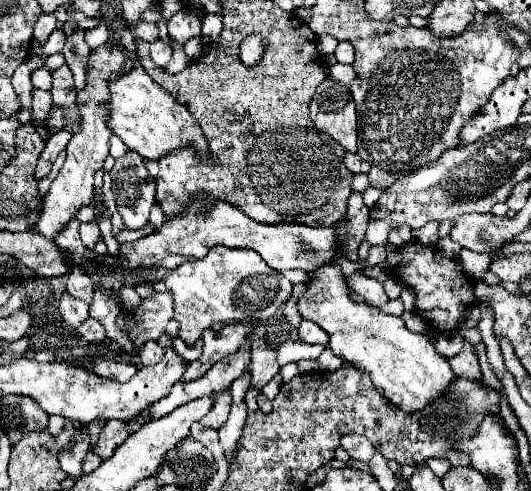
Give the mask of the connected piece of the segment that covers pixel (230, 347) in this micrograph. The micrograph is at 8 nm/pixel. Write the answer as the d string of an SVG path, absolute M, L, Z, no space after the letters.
M225 324L219 332L211 328L205 330L203 332L203 354L199 360L189 364L185 378L191 380L191 378L203 376L217 360L223 360L225 356L237 352L237 348L245 344L251 332L253 332L253 324Z

